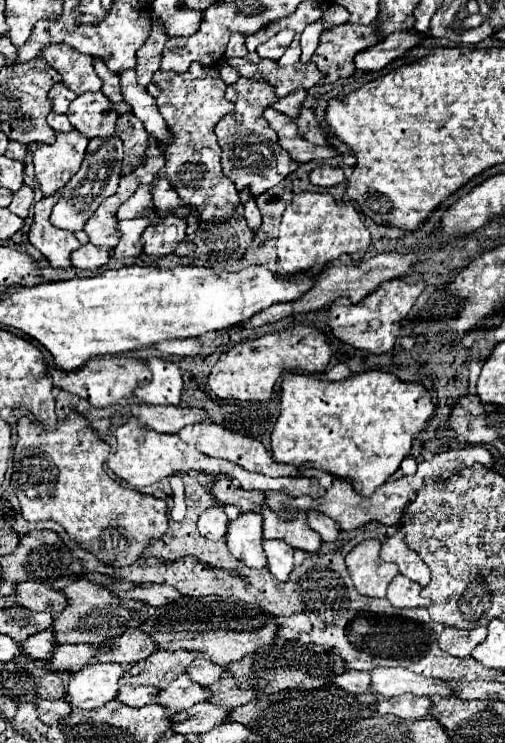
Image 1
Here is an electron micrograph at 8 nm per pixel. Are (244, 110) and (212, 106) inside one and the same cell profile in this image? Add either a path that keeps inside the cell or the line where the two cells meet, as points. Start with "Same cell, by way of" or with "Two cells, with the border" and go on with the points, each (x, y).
Two cells, with the border (228, 86), (226, 98), (234, 105), (234, 109), (232, 113), (225, 115), (214, 128), (215, 135), (222, 149), (221, 162)

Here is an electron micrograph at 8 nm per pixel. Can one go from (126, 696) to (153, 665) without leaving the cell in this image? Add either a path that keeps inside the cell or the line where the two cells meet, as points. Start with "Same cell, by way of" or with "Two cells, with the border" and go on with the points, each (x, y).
Two cells, with the border (120, 686), (126, 684), (134, 686), (144, 685), (156, 687), (159, 689)

